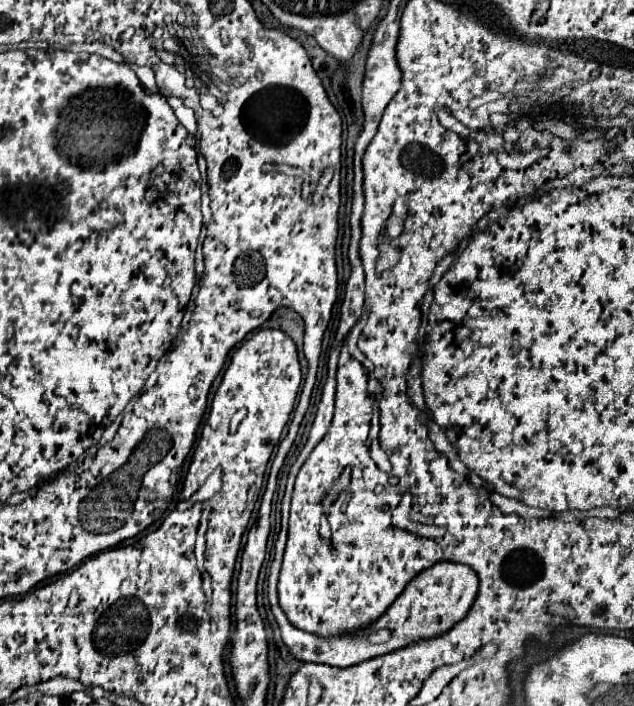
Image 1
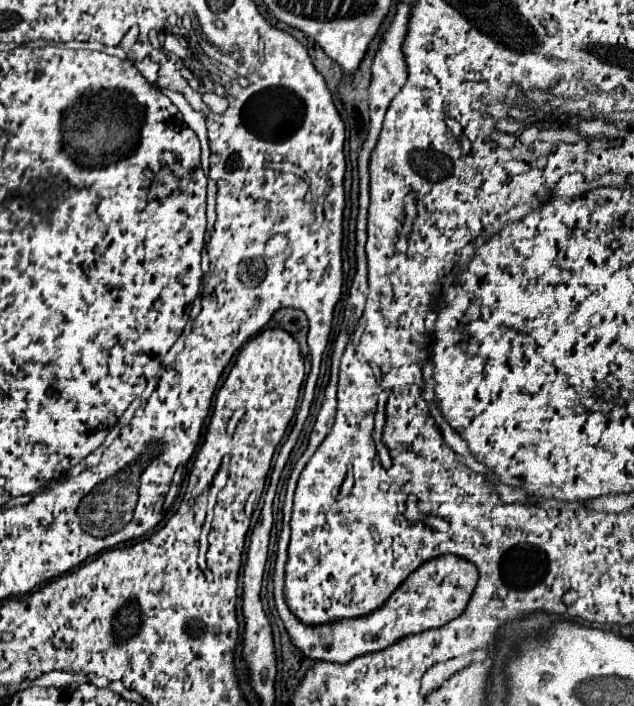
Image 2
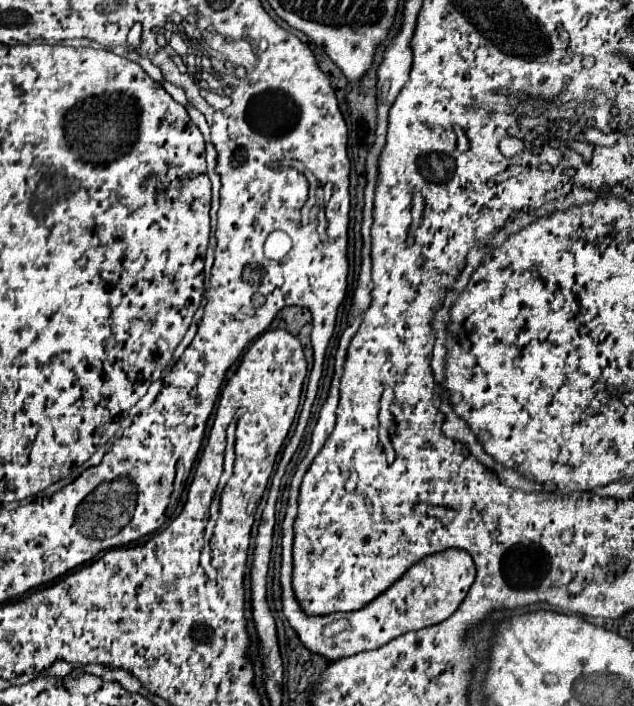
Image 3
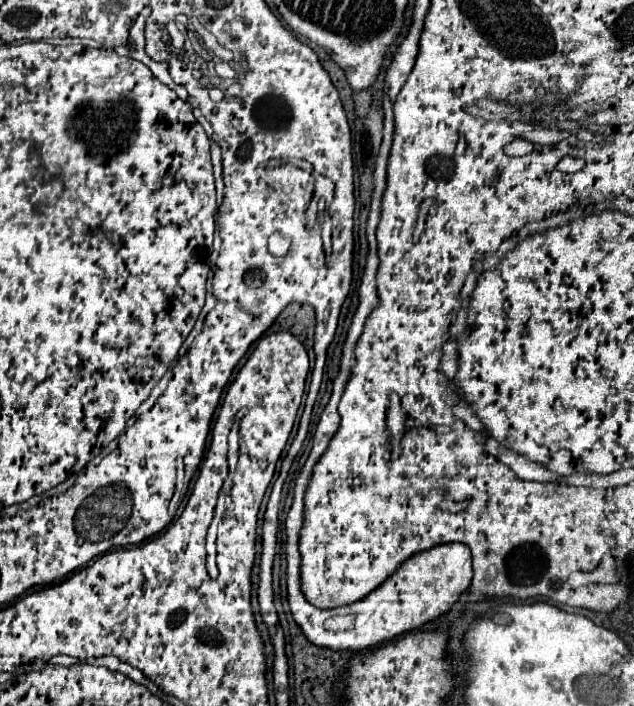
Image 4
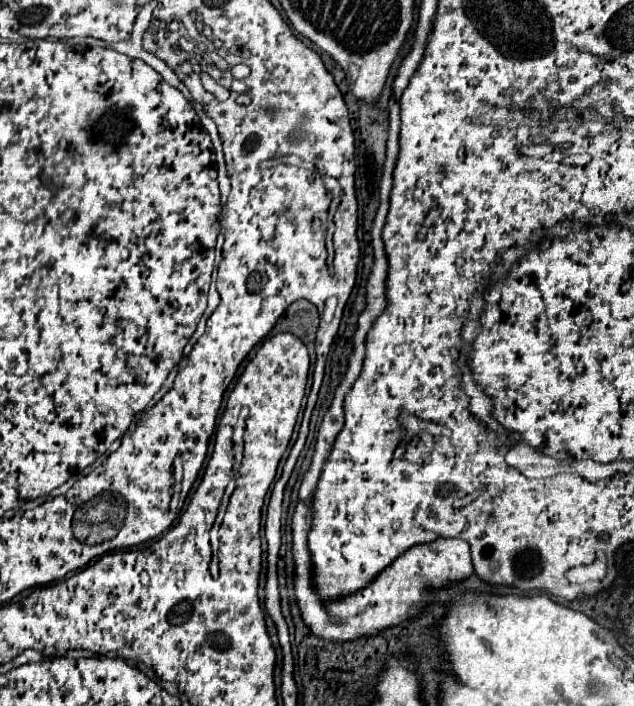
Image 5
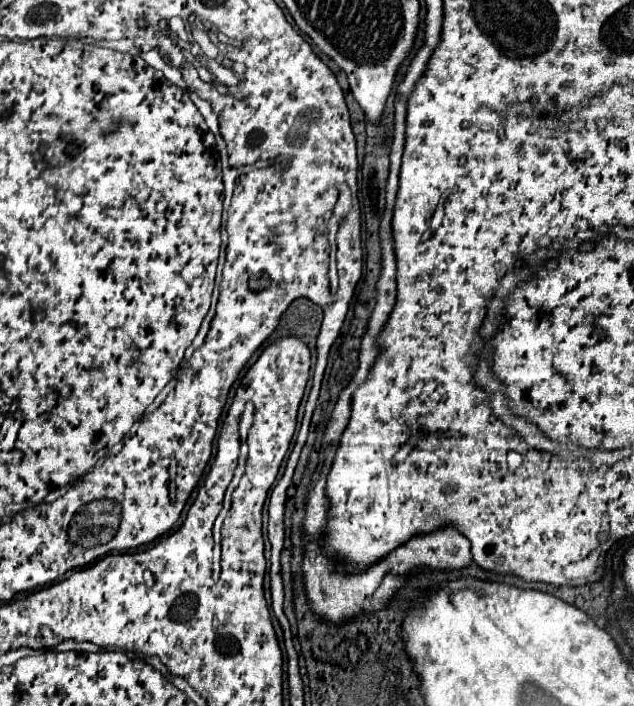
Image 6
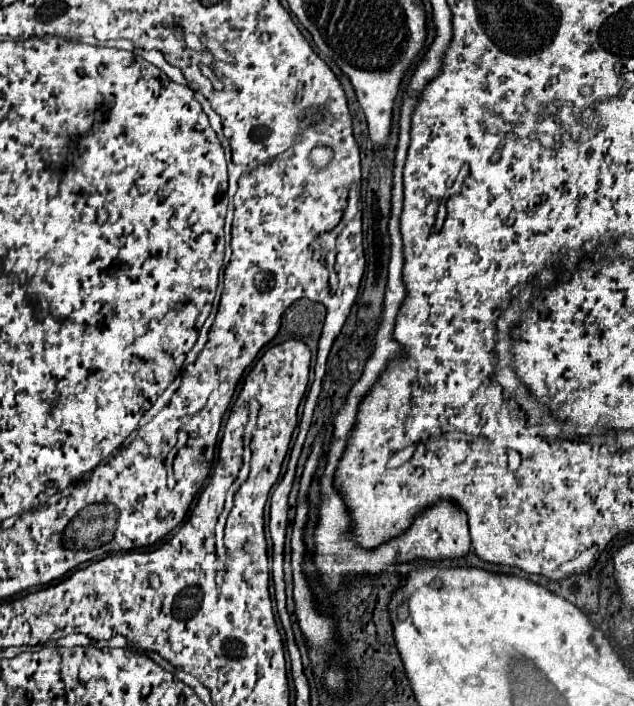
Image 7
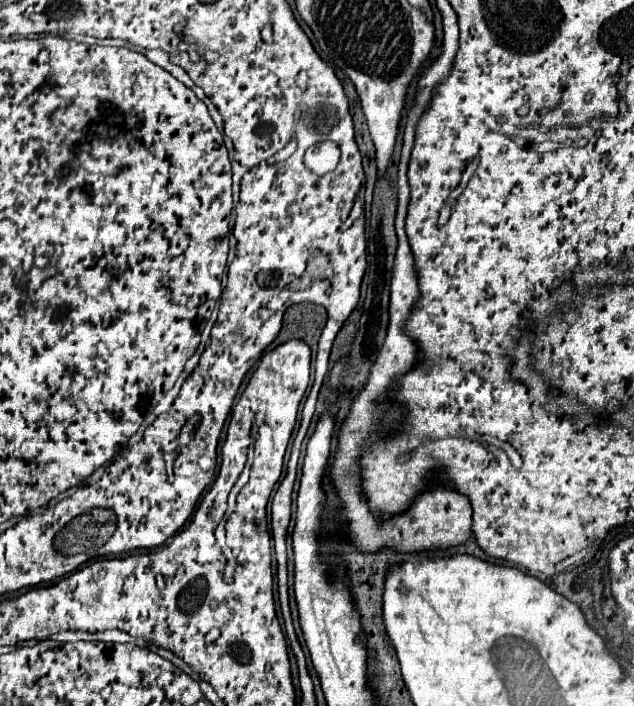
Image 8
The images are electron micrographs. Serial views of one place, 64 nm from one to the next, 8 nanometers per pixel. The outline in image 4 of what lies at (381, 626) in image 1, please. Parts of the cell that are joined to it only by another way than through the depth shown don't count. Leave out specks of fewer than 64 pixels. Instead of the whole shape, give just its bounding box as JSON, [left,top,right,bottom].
[388,544,472,638]

